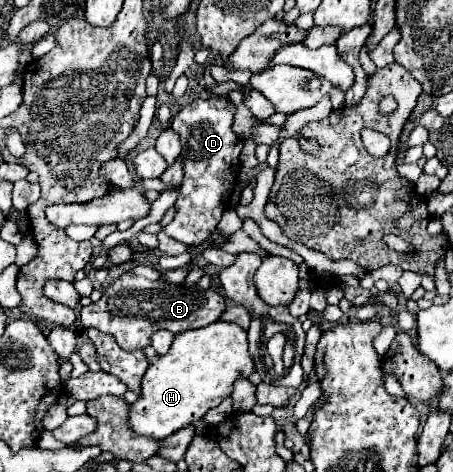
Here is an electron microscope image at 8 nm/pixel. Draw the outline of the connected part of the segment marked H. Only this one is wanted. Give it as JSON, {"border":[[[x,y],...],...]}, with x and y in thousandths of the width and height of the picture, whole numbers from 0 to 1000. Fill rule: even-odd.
{"border":[[[479,678],[453,695],[413,699],[386,712],[377,746],[333,767],[320,788],[311,835],[285,869],[298,915],[333,928],[369,928],[382,915],[444,890],[514,831],[514,809],[558,792],[558,758],[545,742],[545,703],[528,686]]]}

